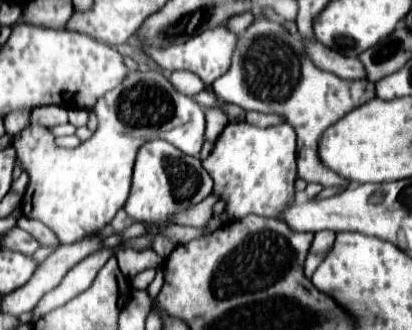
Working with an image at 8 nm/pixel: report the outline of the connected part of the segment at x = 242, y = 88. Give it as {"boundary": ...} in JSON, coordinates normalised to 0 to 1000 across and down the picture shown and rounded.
{"boundary":[[[629,48],[600,97],[585,103],[585,133],[566,158],[561,206],[546,230],[512,255],[512,273],[546,309],[585,321],[595,339],[667,339],[682,345],[721,400],[721,533],[740,552],[774,552],[789,570],[808,558],[842,558],[813,521],[799,521],[769,485],[769,430],[789,388],[833,358],[842,339],[881,321],[910,297],[896,242],[833,242],[803,218],[779,218],[740,170],[731,127],[716,127],[682,73]]]}

